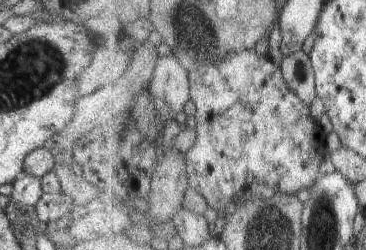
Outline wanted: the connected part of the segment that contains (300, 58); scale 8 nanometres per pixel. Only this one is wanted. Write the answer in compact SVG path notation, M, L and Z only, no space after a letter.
M301 51L285 56L282 66L293 90L309 104L313 104L319 92L317 92L317 72L315 72L312 53Z

